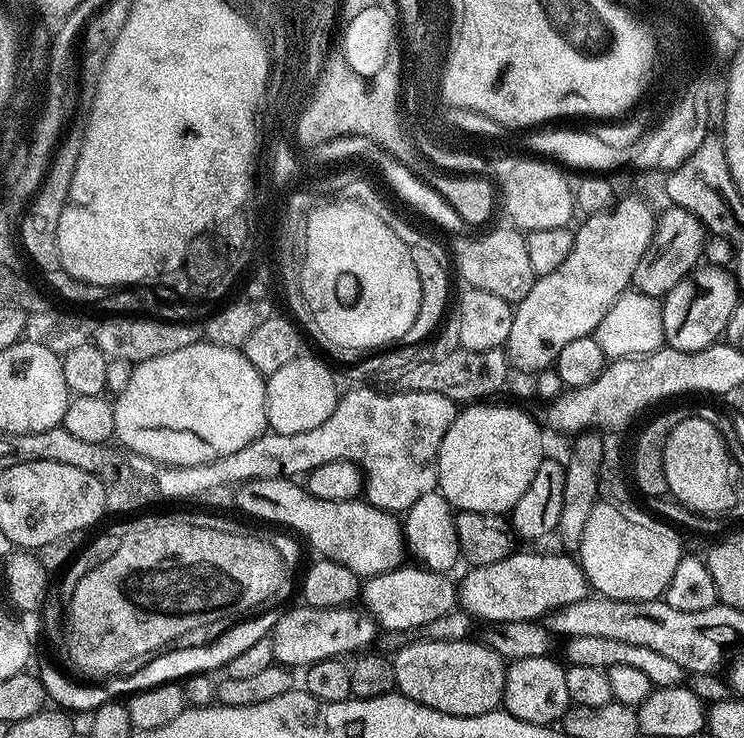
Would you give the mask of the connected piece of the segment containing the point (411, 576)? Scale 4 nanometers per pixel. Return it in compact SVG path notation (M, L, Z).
M415 566L392 568L388 572L380 572L377 576L369 576L362 584L362 602L367 611L377 620L381 629L389 628L392 632L408 632L411 628L424 628L435 620L440 620L458 604L458 588L452 584L452 576L442 572L432 572L429 568Z

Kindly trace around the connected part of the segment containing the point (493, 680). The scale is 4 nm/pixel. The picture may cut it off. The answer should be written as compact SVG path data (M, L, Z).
M416 640L397 650L392 665L399 695L408 696L422 706L455 716L481 716L501 707L508 669L505 657L497 654L487 643L480 641L479 644L476 640Z

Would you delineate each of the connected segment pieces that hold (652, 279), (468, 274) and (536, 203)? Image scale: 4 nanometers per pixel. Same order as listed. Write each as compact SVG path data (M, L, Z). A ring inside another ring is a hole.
M669 205L668 209L661 211L657 219L656 232L652 235L646 253L635 267L631 285L647 296L657 298L666 296L670 289L673 289L699 263L705 239L706 229L696 216L685 208Z
M515 227L496 228L493 232L488 232L485 236L480 236L477 240L457 239L456 244L456 268L460 271L460 276L465 281L465 285L490 290L491 293L498 294L500 298L509 302L518 302L530 294L534 282L538 279L534 266L530 266L530 258L526 251L525 233Z
M536 154L525 155L504 160L496 168L498 196L502 208L508 211L509 218L513 220L509 221L525 233L569 227L573 223L572 208L574 212L574 184L570 176L568 180L569 173L551 159Z

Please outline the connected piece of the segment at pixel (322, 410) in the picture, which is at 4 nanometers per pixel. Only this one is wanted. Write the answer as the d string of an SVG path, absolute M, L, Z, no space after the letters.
M307 354L286 362L282 370L274 370L274 374L267 377L266 387L268 428L278 434L302 434L302 430L314 430L314 426L322 426L322 422L326 422L336 409L338 391L331 370Z

